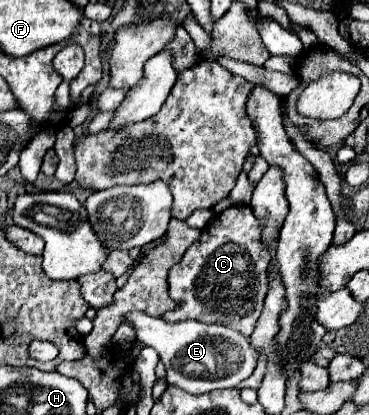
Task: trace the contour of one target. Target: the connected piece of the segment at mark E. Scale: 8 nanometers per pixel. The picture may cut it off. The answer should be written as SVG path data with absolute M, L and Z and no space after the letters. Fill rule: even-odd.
M128 312L124 322L134 326L136 340L154 348L166 368L166 382L174 384L190 394L206 394L218 388L234 388L246 380L256 368L256 352L248 344L246 336L220 324L202 322L176 322L168 324L162 318L152 318L144 312Z

